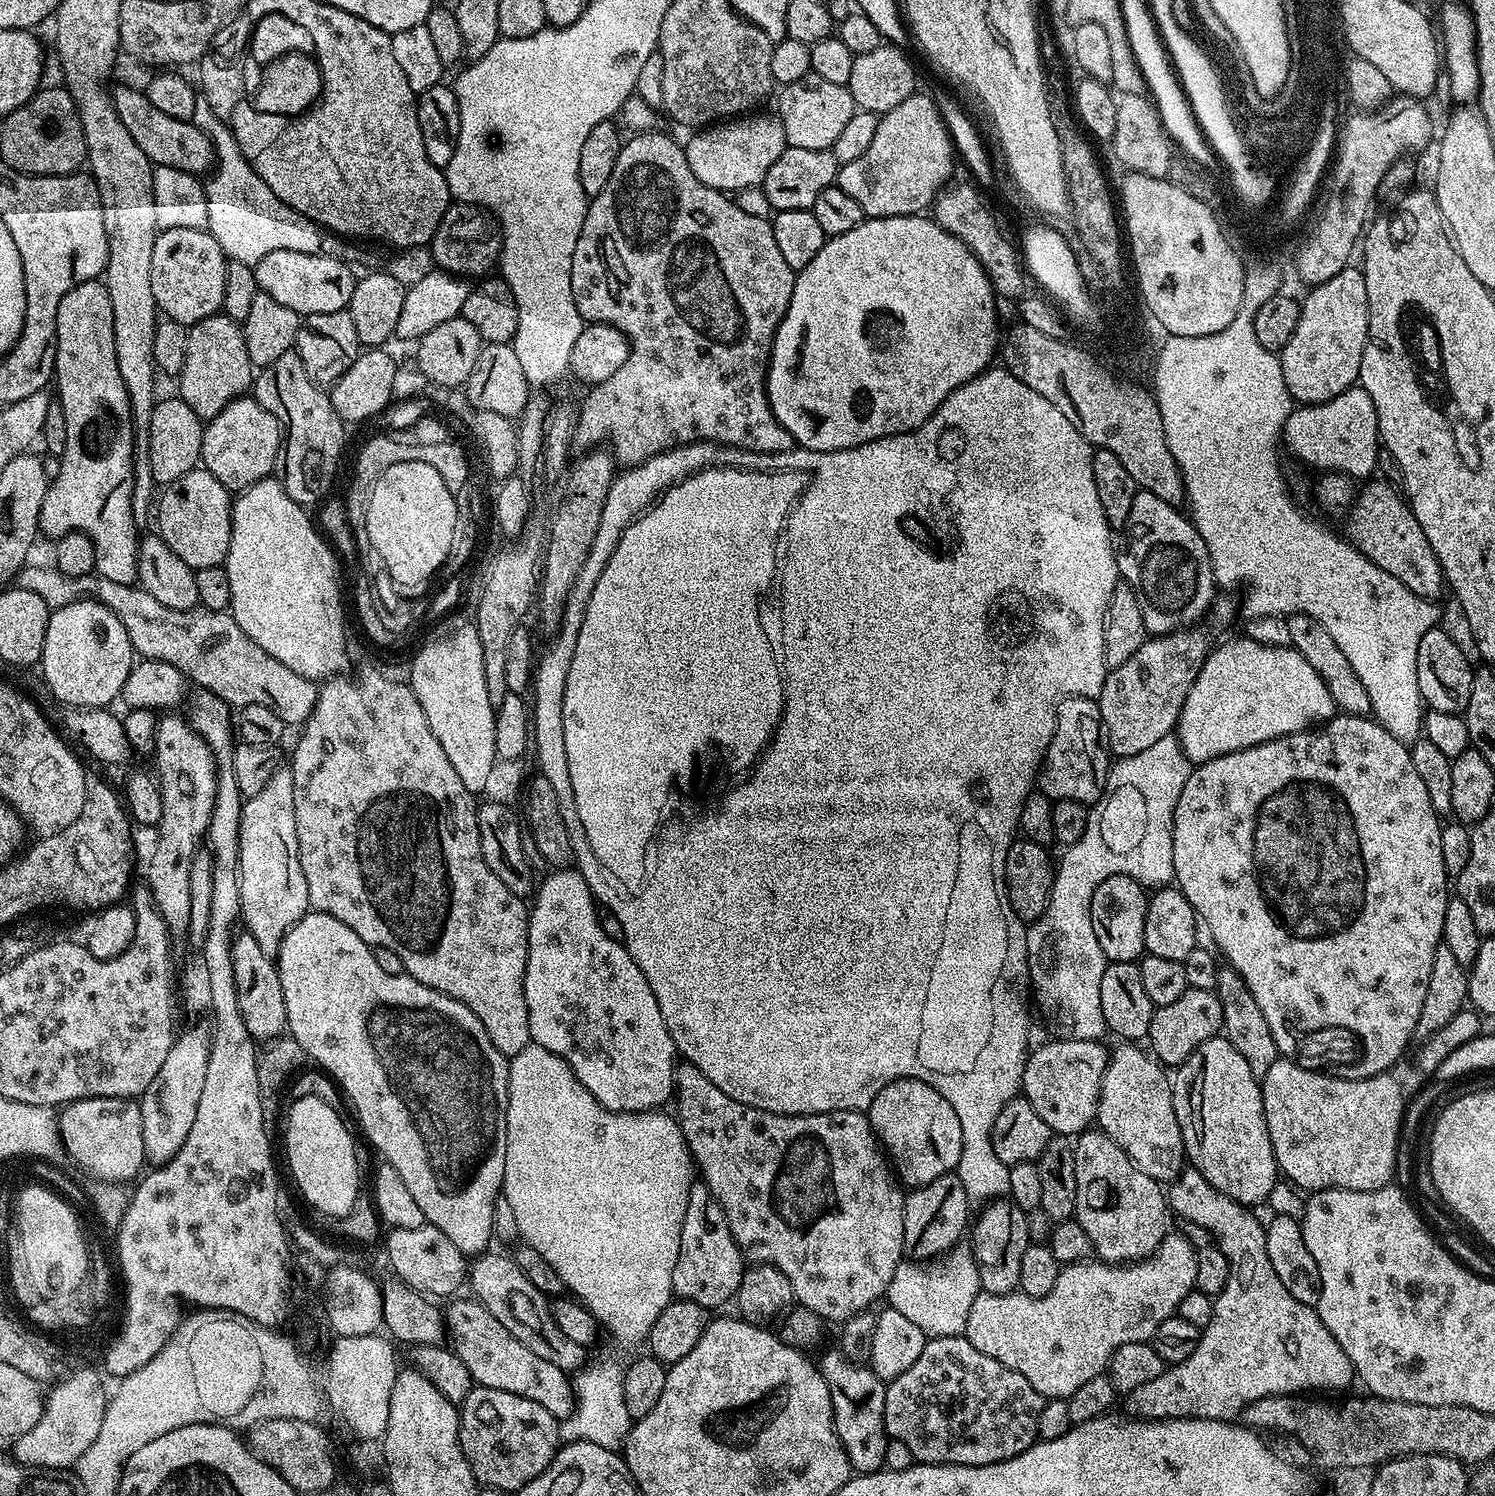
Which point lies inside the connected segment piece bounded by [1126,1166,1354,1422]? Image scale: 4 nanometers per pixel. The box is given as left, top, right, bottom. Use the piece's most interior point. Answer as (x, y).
(1260, 1341)

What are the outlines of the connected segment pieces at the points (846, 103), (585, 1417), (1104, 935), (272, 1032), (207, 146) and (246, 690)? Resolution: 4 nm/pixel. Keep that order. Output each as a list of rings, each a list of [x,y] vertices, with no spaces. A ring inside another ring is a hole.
[[[811,74],[803,76],[798,82],[783,85],[780,91],[780,109],[778,115],[782,130],[786,130],[787,147],[802,150],[831,149],[834,138],[842,134],[846,122],[858,111],[854,98],[847,86],[838,82],[826,82]]]
[[[585,1366],[574,1376],[574,1411],[560,1420],[561,1441],[585,1440],[603,1448],[623,1449],[624,1440],[633,1426],[633,1418],[626,1410],[622,1394],[624,1373],[616,1368]]]
[[[1111,876],[1094,890],[1094,898],[1090,898],[1090,922],[1094,922],[1094,938],[1102,946],[1105,961],[1136,962],[1145,955],[1148,897],[1144,885],[1129,876]]]
[[[240,930],[232,938],[232,961],[234,962],[234,980],[238,990],[238,1008],[242,1010],[242,1022],[246,1022],[246,1030],[250,1030],[252,1039],[257,1042],[277,1040],[288,1032],[286,1018],[286,998],[282,995],[282,978],[273,953],[262,950],[258,938],[254,938],[247,930]]]
[[[128,84],[122,85],[121,88],[113,87],[111,93],[114,110],[118,110],[122,126],[126,126],[130,138],[138,142],[138,150],[142,150],[142,154],[146,154],[146,158],[151,160],[153,165],[173,167],[199,178],[213,167],[212,140],[197,124],[191,120],[179,120],[170,118],[170,114],[162,114],[162,110],[158,110],[158,106],[150,102],[147,91],[140,89],[139,92]]]
[[[34,564],[20,569],[14,580],[19,587],[38,594],[38,598],[42,598],[42,602],[46,602],[49,609],[55,610],[62,606],[70,606],[79,600],[98,602],[114,614],[118,614],[118,620],[122,622],[122,626],[126,626],[126,634],[130,638],[133,653],[137,657],[170,662],[170,666],[174,666],[183,676],[188,677],[193,685],[199,686],[205,692],[213,692],[233,709],[239,710],[251,704],[270,706],[270,710],[274,710],[274,714],[278,714],[278,718],[282,718],[288,726],[303,725],[304,721],[310,718],[316,706],[317,685],[313,681],[302,678],[302,674],[294,674],[290,666],[282,666],[278,658],[270,658],[270,654],[266,654],[266,650],[262,650],[258,642],[254,642],[246,635],[242,626],[238,626],[238,622],[234,622],[234,618],[227,611],[212,612],[203,606],[190,610],[170,610],[170,606],[162,606],[158,598],[153,598],[145,588],[136,584],[110,582],[110,578],[99,574],[91,576],[62,574],[55,566],[43,568],[40,564]]]

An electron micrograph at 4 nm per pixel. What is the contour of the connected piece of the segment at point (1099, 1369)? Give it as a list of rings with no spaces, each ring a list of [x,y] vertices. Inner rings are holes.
[[[1169,1234],[1165,1236],[1158,1251],[1146,1260],[1137,1260],[1127,1264],[1110,1264],[1099,1258],[1089,1258],[1081,1263],[1063,1265],[1058,1274],[1058,1282],[1054,1282],[1054,1290],[1050,1290],[1050,1294],[1031,1296],[1019,1290],[1010,1294],[990,1294],[982,1290],[974,1298],[974,1303],[970,1305],[970,1314],[966,1318],[966,1326],[962,1335],[970,1342],[970,1346],[982,1350],[982,1354],[986,1354],[986,1358],[994,1358],[994,1362],[1002,1362],[1002,1366],[1010,1366],[1010,1370],[1018,1370],[1018,1374],[1022,1374],[1022,1378],[1026,1378],[1026,1382],[1030,1382],[1030,1386],[1034,1386],[1034,1390],[1038,1390],[1040,1396],[1049,1400],[1062,1400],[1072,1396],[1074,1390],[1078,1390],[1078,1386],[1090,1382],[1090,1378],[1101,1375],[1120,1346],[1151,1341],[1158,1326],[1162,1326],[1162,1322],[1166,1322],[1166,1318],[1177,1315],[1182,1298],[1186,1298],[1186,1294],[1193,1292],[1197,1274],[1198,1262],[1194,1245],[1182,1234],[1176,1234],[1176,1236]]]

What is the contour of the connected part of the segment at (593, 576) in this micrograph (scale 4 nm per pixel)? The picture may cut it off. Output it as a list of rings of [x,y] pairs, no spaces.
[[[698,440],[694,444],[679,444],[678,447],[666,450],[662,454],[654,454],[646,458],[640,464],[625,467],[613,480],[606,494],[606,506],[602,506],[602,522],[598,522],[598,534],[590,546],[590,554],[586,554],[586,563],[582,565],[582,570],[578,570],[578,578],[574,586],[570,586],[560,628],[556,631],[556,635],[547,641],[548,653],[541,660],[539,657],[535,665],[530,689],[530,740],[534,745],[534,752],[536,748],[536,764],[540,767],[537,769],[539,775],[544,776],[546,782],[550,782],[558,798],[558,810],[562,810],[562,822],[566,822],[566,834],[570,834],[570,846],[574,850],[577,863],[595,863],[596,855],[590,846],[590,838],[586,838],[582,830],[582,818],[578,818],[578,806],[574,806],[574,786],[570,786],[570,762],[566,762],[564,695],[570,674],[570,662],[574,658],[574,650],[580,641],[582,622],[590,606],[590,594],[594,594],[594,586],[598,586],[598,578],[602,578],[602,570],[606,570],[606,562],[610,562],[610,554],[614,554],[624,531],[640,515],[648,511],[663,496],[667,488],[685,480],[693,472],[699,472],[701,468],[722,467],[790,470],[792,460],[800,460],[795,450],[767,456],[761,452],[743,452],[741,448],[734,446]]]

